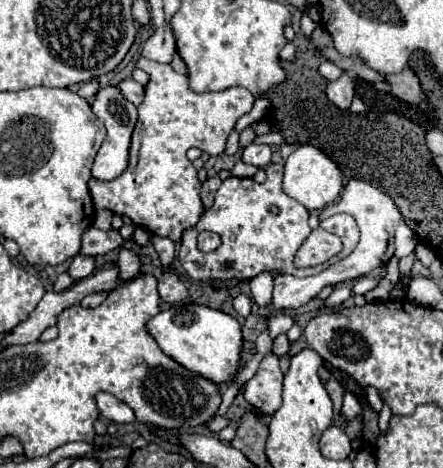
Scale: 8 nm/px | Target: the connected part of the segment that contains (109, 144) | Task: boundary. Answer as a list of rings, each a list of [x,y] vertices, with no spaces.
[[[102,87],[94,97],[92,111],[104,123],[106,133],[108,133],[106,141],[102,143],[102,147],[96,155],[96,161],[92,165],[92,177],[96,181],[112,181],[128,167],[130,141],[132,141],[132,131],[134,131],[134,125],[136,125],[136,107],[132,103],[128,103],[116,87]]]

